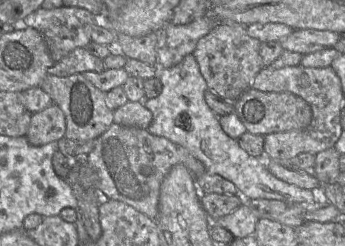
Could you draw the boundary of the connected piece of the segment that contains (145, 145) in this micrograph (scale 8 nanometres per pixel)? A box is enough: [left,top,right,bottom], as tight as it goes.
[86,123,206,220]

